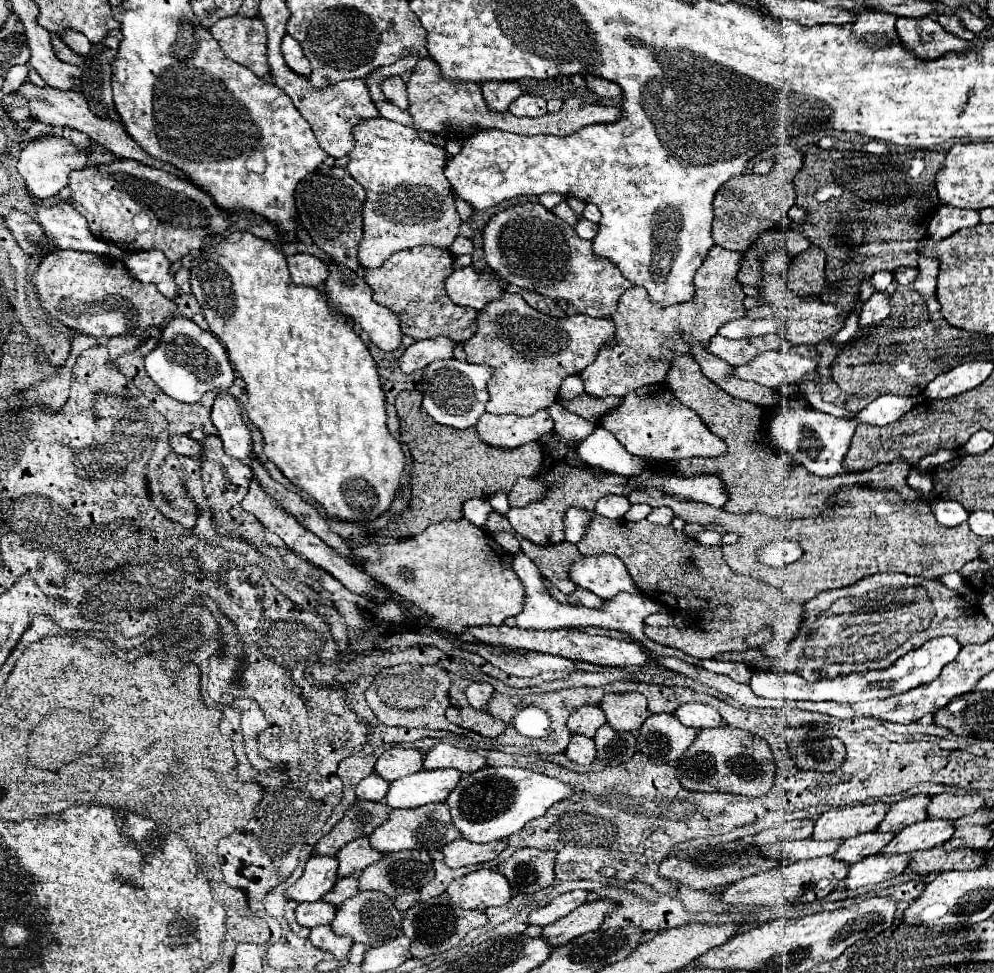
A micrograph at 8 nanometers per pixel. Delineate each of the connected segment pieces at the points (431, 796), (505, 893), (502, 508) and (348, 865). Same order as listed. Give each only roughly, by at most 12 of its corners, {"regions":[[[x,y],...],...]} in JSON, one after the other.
{"regions":[[[454,768],[420,770],[390,784],[390,808],[444,802],[460,782]],[[494,870],[454,880],[446,894],[464,910],[508,904],[510,884]],[[504,492],[490,496],[492,508],[500,514],[510,510]],[[366,836],[348,842],[336,856],[338,876],[358,874],[384,854]]]}

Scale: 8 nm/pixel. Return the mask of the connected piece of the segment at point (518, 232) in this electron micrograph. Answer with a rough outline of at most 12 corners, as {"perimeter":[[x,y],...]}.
{"perimeter":[[542,204],[498,212],[484,260],[506,282],[610,318],[632,286]]}

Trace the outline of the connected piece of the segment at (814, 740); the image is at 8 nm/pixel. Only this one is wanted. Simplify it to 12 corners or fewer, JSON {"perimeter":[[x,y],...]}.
{"perimeter":[[830,724],[786,728],[800,770],[834,772],[846,756]]}

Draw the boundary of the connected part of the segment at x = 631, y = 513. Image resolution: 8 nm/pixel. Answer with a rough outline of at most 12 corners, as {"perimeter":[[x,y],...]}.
{"perimeter":[[634,504],[626,512],[626,520],[642,520],[650,512],[648,504]]}

